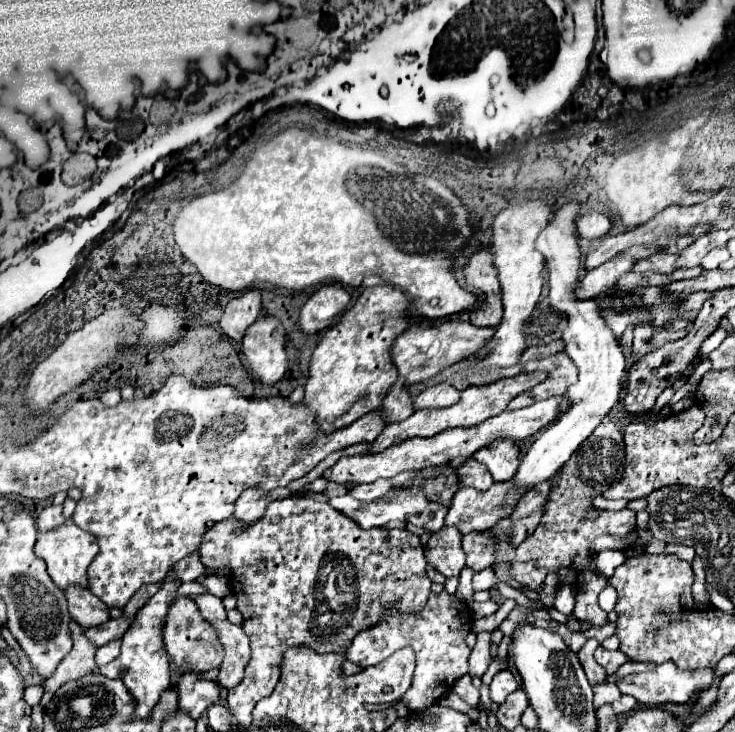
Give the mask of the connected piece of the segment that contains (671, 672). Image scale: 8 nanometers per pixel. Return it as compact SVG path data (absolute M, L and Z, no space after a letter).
M664 662L652 672L628 674L628 676L620 678L618 680L618 688L620 688L622 694L634 696L640 704L646 704L646 706L660 706L660 704L666 704L666 702L684 704L694 694L694 690L708 688L712 684L712 678L714 678L712 668L702 668L702 670L690 672L690 670L680 670L674 662Z

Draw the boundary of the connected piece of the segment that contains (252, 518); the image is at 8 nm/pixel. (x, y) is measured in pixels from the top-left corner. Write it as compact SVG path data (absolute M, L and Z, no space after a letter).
M280 488L272 492L244 490L244 494L240 494L240 498L236 500L236 510L234 510L234 516L238 516L242 522L242 526L236 528L236 532L244 532L248 526L252 526L252 522L256 522L260 514L264 514L264 506L268 506L268 502L284 500L288 496L290 496L288 488Z

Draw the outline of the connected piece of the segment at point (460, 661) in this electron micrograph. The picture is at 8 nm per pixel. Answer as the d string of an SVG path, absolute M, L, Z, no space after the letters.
M442 590L440 594L432 592L426 606L416 612L404 612L396 606L386 606L382 620L366 630L362 630L350 644L346 658L362 668L376 666L378 662L392 656L396 650L410 646L416 652L416 670L412 686L400 698L410 710L424 710L434 702L442 700L448 692L454 690L454 682L468 672L470 648L466 646L466 636L472 626L472 612L466 604L458 602L456 596Z

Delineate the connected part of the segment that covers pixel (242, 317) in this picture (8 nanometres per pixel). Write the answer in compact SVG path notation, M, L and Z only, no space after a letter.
M248 290L242 296L230 300L224 308L224 316L220 320L220 328L234 342L244 338L248 326L252 326L260 316L260 290Z

